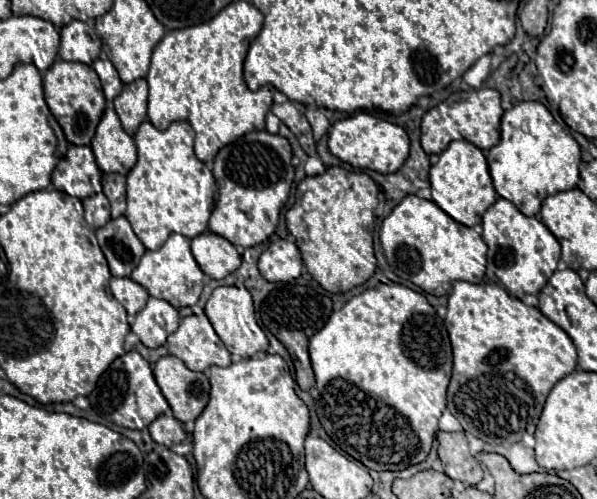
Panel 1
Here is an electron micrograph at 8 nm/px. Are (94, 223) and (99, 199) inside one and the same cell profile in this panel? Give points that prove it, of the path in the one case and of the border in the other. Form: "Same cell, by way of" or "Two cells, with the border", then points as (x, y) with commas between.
Same cell, by way of (88, 215)

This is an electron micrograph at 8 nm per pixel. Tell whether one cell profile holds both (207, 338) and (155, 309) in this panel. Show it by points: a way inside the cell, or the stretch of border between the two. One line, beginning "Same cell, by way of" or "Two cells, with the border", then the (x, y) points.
Two cells, with the border (166, 346), (169, 335), (171, 335), (171, 333), (174, 333), (179, 328), (181, 319)

